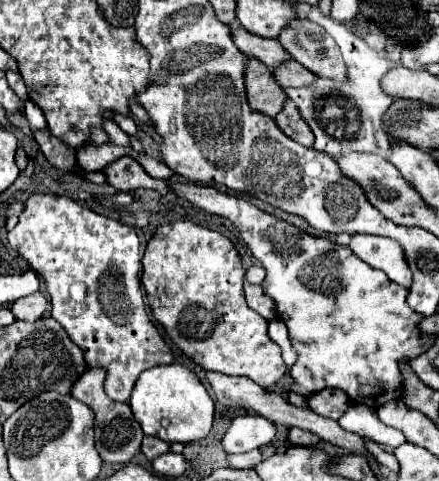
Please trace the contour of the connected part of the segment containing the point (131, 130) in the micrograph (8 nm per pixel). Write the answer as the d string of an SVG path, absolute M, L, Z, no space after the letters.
M113 111L113 119L115 119L115 123L117 123L125 133L129 133L129 135L137 135L139 127L133 123L133 119L129 119L129 117L125 117L125 115L117 113L117 111Z

